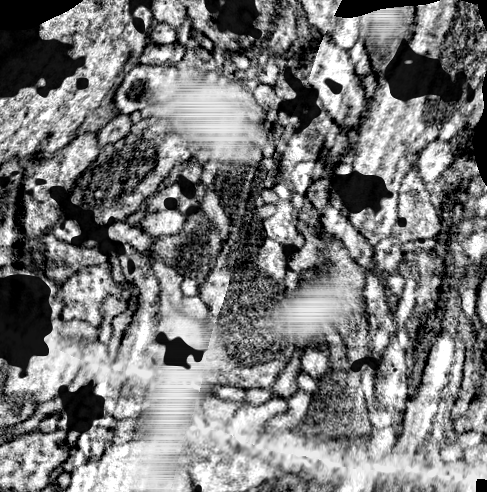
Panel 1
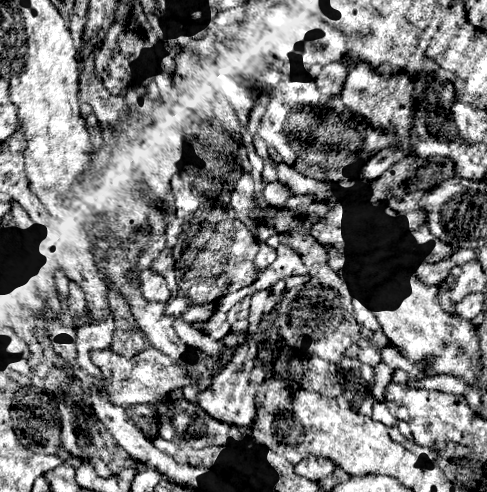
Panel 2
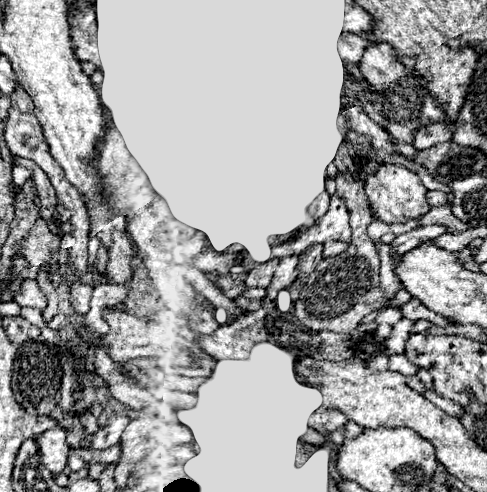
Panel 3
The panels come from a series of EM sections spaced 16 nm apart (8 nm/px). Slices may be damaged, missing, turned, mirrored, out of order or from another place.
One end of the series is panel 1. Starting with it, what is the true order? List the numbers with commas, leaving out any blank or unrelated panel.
1, 2, 3

